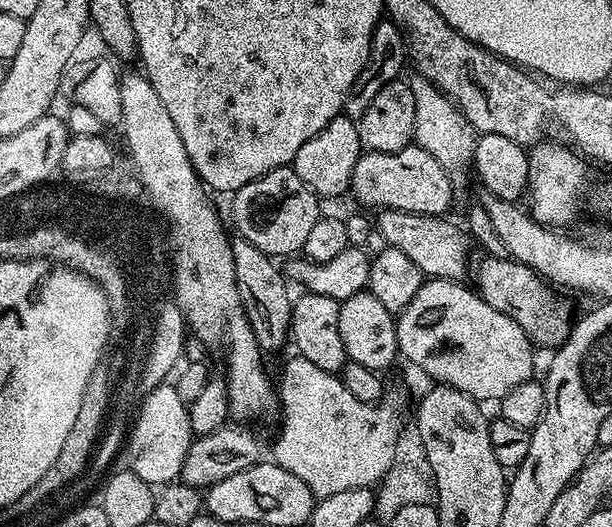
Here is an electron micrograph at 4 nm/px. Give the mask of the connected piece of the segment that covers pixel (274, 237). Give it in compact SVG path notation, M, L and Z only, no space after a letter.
M290 166L271 170L248 182L235 191L231 199L231 217L238 236L271 257L291 257L302 252L312 226L321 216L320 198L300 181Z

